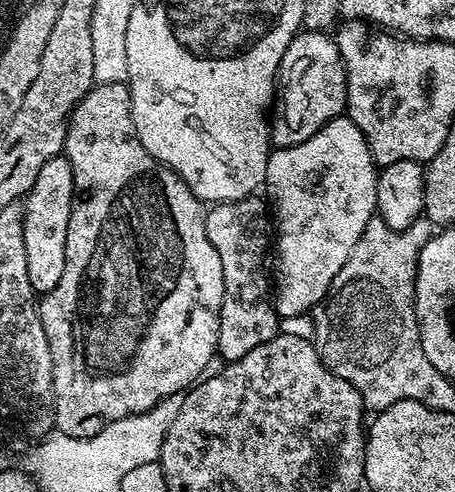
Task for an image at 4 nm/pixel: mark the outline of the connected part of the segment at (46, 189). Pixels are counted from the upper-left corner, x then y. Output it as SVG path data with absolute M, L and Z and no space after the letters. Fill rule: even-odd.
M57 157L46 161L46 165L42 165L34 185L22 200L22 237L26 243L26 273L30 277L33 291L37 293L54 289L54 285L58 285L58 280L62 278L62 265L66 265L66 229L70 225L72 200L75 193L72 166L67 158Z

